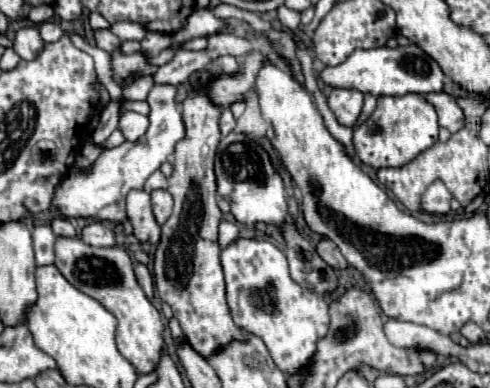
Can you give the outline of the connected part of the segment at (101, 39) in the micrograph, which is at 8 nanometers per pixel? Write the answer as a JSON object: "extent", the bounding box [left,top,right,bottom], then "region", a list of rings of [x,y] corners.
{"extent":[94,30,120,52],"region":[[[94,30],[94,40],[96,40],[96,46],[106,52],[116,50],[120,46],[120,40],[110,30]]]}

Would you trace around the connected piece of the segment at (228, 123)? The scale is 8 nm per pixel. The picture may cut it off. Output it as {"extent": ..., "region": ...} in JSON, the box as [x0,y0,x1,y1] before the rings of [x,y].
{"extent":[220,106,236,136],"region":[[[228,106],[222,108],[222,118],[220,118],[220,132],[222,132],[222,136],[230,134],[234,130],[234,126],[236,126],[236,118],[232,116],[230,108]]]}

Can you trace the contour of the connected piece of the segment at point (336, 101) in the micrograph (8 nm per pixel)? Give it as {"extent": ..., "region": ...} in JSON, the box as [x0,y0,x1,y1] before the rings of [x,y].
{"extent":[328,88,364,128],"region":[[[334,88],[328,96],[328,106],[336,114],[336,118],[342,126],[354,128],[360,112],[362,112],[362,100],[364,100],[364,94],[358,90]]]}

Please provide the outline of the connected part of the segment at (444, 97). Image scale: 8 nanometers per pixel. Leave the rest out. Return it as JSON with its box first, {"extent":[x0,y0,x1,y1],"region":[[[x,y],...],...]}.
{"extent":[426,92,464,133],"region":[[[446,92],[426,94],[426,102],[430,102],[438,114],[438,124],[448,129],[451,133],[457,132],[464,125],[464,114],[454,102],[454,98]]]}

